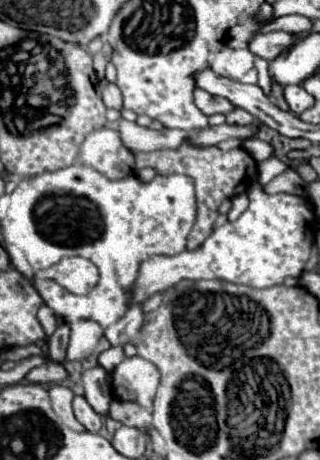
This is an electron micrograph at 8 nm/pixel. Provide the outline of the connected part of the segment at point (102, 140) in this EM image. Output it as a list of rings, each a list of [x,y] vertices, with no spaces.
[[[97,129],[81,145],[79,161],[103,173],[109,179],[123,179],[135,175],[133,153],[123,147],[119,133],[113,129]]]

